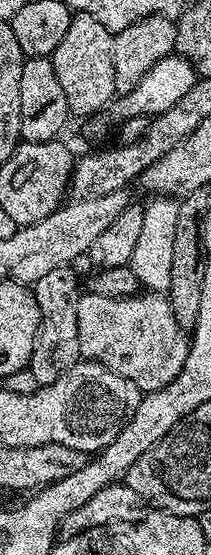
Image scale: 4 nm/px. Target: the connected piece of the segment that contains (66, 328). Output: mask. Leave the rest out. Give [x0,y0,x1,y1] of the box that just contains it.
[29,266,81,386]

